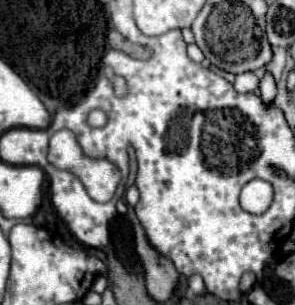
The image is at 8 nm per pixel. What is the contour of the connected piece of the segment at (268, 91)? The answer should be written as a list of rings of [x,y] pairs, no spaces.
[[[266,75],[262,81],[260,81],[260,91],[262,91],[262,101],[266,103],[266,105],[272,105],[272,101],[274,101],[274,97],[276,97],[276,83],[274,83],[274,79],[272,79],[272,75]]]

